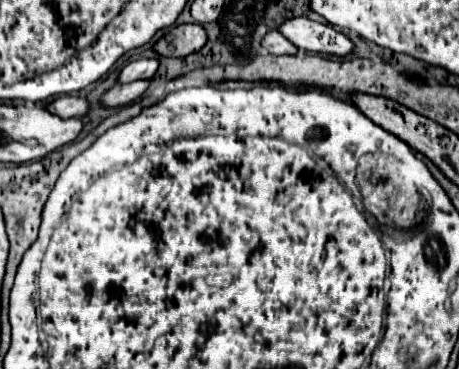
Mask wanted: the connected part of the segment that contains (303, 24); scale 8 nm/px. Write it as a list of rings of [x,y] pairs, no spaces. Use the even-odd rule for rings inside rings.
[[[290,18],[278,26],[278,32],[296,48],[306,52],[348,56],[354,44],[330,24],[320,24],[310,18]]]

